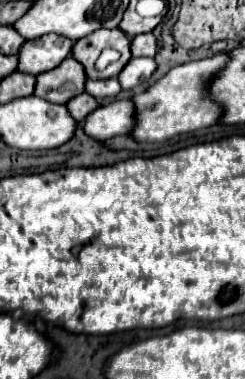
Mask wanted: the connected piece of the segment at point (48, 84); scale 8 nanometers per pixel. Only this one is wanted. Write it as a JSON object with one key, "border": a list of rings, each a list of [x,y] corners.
{"border":[[[68,56],[58,68],[36,76],[34,94],[54,104],[66,104],[76,94],[82,94],[86,86],[86,72],[78,60]]]}

